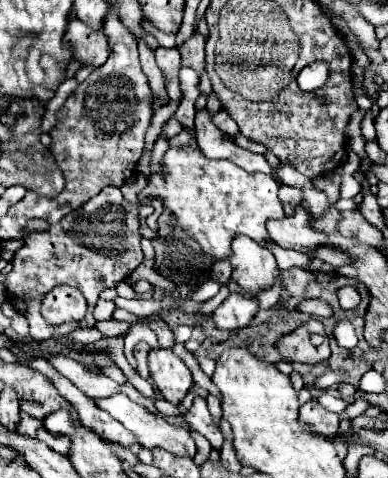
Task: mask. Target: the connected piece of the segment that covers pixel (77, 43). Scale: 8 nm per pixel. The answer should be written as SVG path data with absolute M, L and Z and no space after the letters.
M77 16L73 20L69 20L65 38L67 38L67 42L73 44L75 60L79 60L81 64L91 64L97 68L109 56L109 40L107 40L103 28L93 30L85 22L81 22Z

